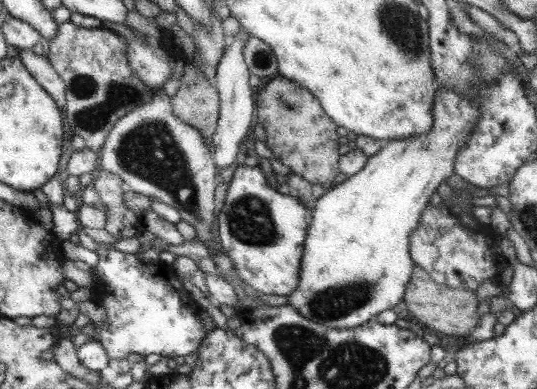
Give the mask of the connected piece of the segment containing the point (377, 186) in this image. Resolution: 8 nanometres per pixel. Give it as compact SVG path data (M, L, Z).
M437 86L432 107L433 125L429 132L422 136L408 136L402 140L388 141L384 147L376 150L374 155L367 157L360 171L348 176L343 182L337 183L337 185L334 184L332 188L328 188L324 195L318 198L312 206L309 236L305 237L304 255L301 257L300 283L291 295L287 296L288 304L293 306L298 313L301 313L302 317L334 329L357 328L359 325L364 324L365 321L374 319L377 313L394 307L402 299L402 295L405 295L404 289L406 289L406 285L408 285L413 275L414 265L412 254L409 252L410 236L420 223L422 212L425 211L426 205L428 205L428 199L431 199L430 195L436 191L436 187L440 183L444 183L454 173L457 153L461 151L466 140L469 139L469 133L473 131L473 127L477 124L480 115L479 105L474 98L455 92L449 89L448 86Z

